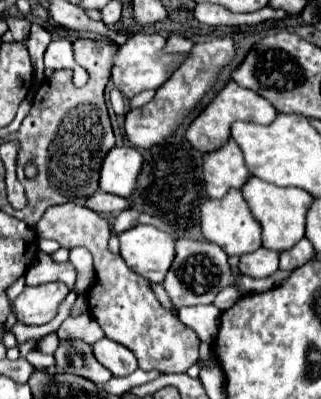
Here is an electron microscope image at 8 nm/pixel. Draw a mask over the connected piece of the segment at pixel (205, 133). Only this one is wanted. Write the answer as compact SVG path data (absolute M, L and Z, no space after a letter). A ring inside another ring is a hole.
M229 80L223 90L217 92L217 96L201 110L201 114L189 124L185 138L193 144L193 148L197 148L199 152L211 152L215 148L219 148L221 144L225 144L225 140L229 138L229 126L235 120L245 120L245 122L257 122L257 124L269 124L273 122L273 116L277 116L277 110L265 102L259 94L255 94L253 90L245 90L239 84L235 84L233 80Z

